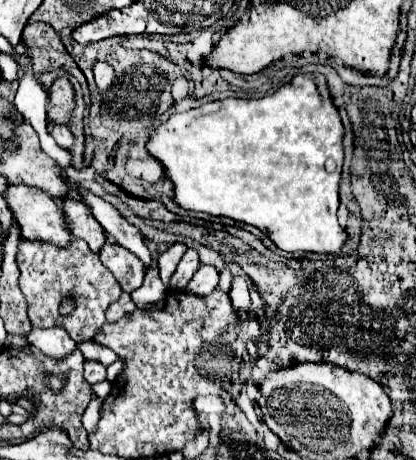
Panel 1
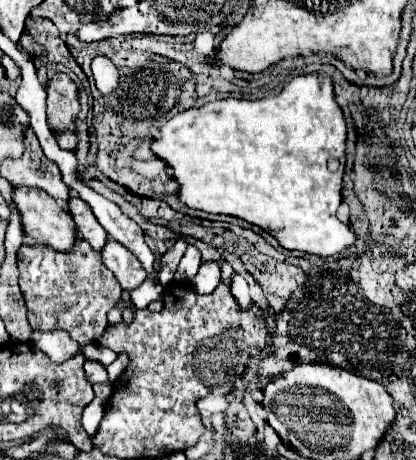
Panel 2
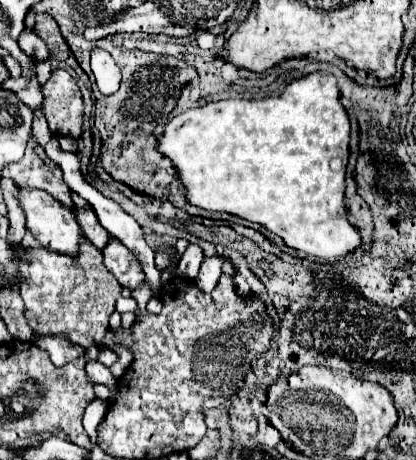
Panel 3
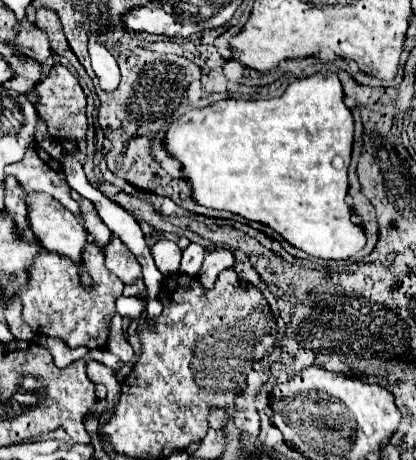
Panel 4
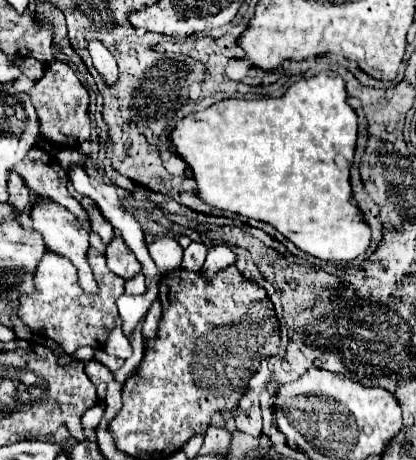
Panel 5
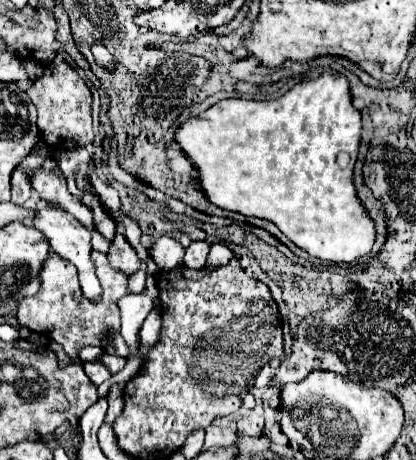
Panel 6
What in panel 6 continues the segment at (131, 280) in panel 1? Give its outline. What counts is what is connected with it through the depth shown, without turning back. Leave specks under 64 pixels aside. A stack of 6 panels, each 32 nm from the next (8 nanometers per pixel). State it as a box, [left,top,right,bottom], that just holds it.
[108,232,140,276]

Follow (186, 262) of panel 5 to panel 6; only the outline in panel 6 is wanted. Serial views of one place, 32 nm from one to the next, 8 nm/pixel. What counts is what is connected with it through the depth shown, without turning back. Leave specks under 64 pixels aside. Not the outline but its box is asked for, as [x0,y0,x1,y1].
[182,240,210,270]

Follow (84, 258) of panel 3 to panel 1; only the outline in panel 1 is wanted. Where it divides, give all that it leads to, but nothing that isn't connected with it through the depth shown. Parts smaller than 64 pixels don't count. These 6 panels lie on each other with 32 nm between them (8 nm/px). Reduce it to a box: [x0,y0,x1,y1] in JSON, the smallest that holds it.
[16,240,120,342]

